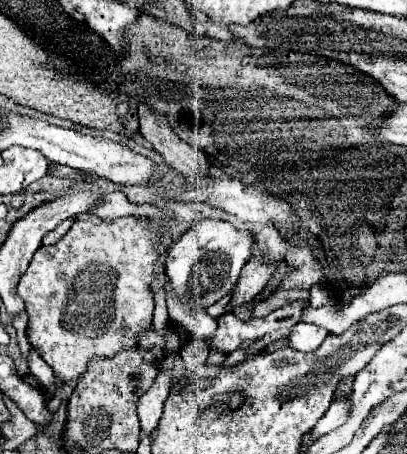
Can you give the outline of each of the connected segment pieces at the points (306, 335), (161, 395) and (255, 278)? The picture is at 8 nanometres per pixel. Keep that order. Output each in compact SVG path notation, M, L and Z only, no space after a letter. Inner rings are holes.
M298 322L292 328L292 332L286 336L286 346L294 348L298 352L312 352L312 350L316 350L324 342L326 336L328 336L326 328Z
M158 370L156 382L148 388L148 392L138 400L138 418L144 432L152 432L162 416L162 408L166 402L166 396L170 392L170 372Z
M252 256L240 272L238 284L232 290L232 300L226 312L232 312L236 306L242 306L254 300L254 296L258 296L264 290L264 286L268 284L274 272L276 272L276 266L266 266L260 256Z

